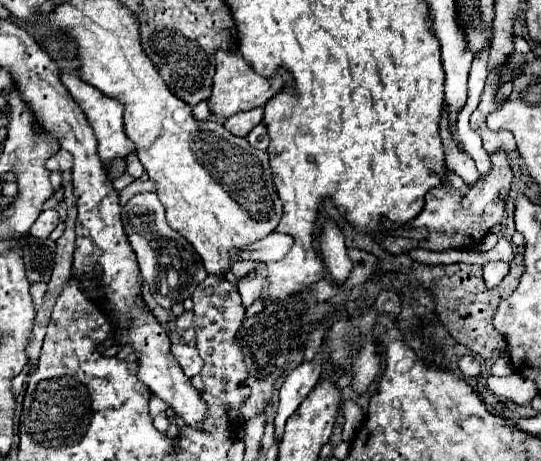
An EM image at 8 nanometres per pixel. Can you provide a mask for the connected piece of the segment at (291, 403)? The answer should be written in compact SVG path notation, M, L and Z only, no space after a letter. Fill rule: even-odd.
M315 356L313 362L303 362L299 368L295 368L291 374L285 376L285 382L279 390L279 408L275 416L275 434L277 442L283 438L285 422L295 414L295 410L301 406L301 402L309 396L313 386L317 386L321 378L325 356Z

